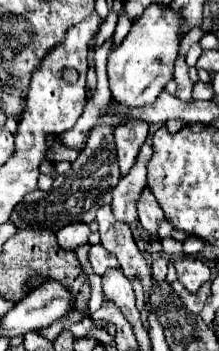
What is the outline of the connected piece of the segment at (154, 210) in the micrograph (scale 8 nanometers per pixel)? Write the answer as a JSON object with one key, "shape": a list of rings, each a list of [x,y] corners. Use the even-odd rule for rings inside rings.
{"shape":[[[148,186],[142,190],[142,198],[138,198],[138,220],[148,230],[148,234],[156,234],[158,222],[164,220],[164,212],[154,200],[154,194],[148,190]]]}

